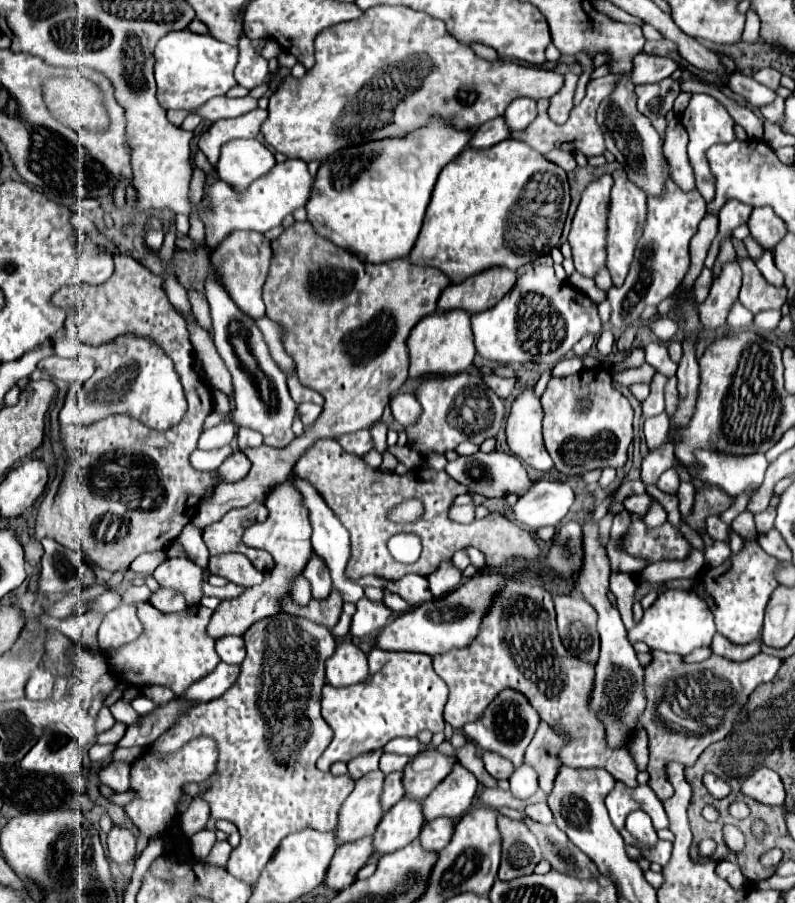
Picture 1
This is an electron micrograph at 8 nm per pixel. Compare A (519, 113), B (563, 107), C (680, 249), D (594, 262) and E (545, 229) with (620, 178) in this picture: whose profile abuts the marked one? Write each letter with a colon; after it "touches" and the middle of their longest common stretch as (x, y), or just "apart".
A: apart
B: apart
C: touches (637, 244)
D: touches (606, 220)
E: apart

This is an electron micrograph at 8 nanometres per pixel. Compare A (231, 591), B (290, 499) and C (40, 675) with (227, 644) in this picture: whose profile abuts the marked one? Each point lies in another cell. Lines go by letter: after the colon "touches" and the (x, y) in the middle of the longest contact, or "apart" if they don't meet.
A: apart
B: touches (229, 635)
C: apart

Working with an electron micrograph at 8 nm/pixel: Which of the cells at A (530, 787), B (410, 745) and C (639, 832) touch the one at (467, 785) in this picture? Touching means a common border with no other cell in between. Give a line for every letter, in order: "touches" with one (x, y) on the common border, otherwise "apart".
A: apart
B: apart
C: apart

